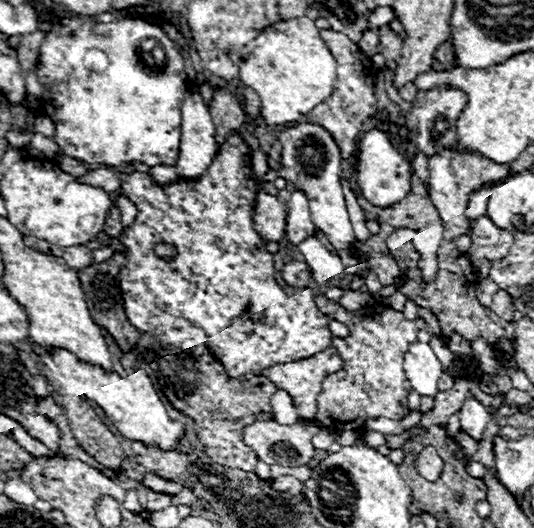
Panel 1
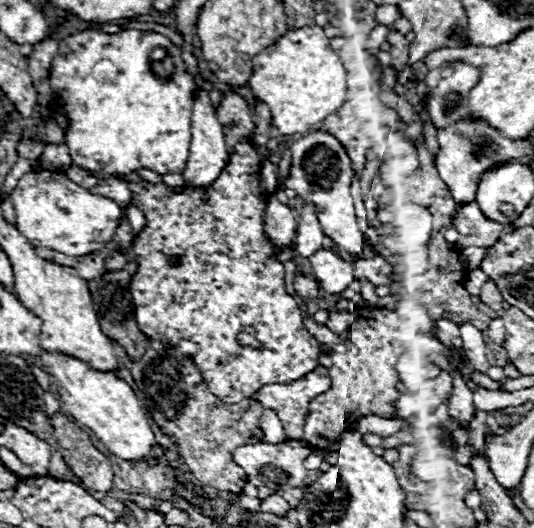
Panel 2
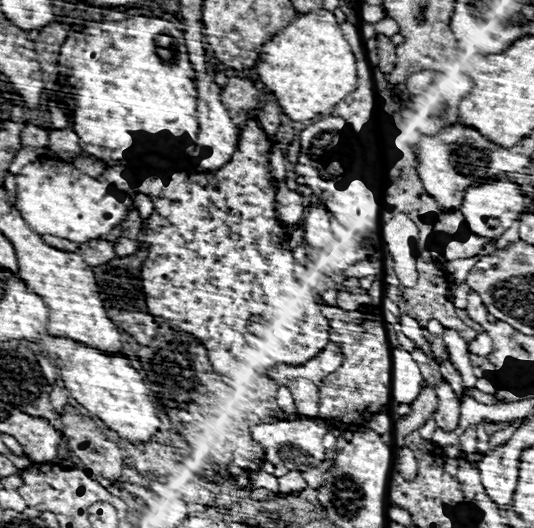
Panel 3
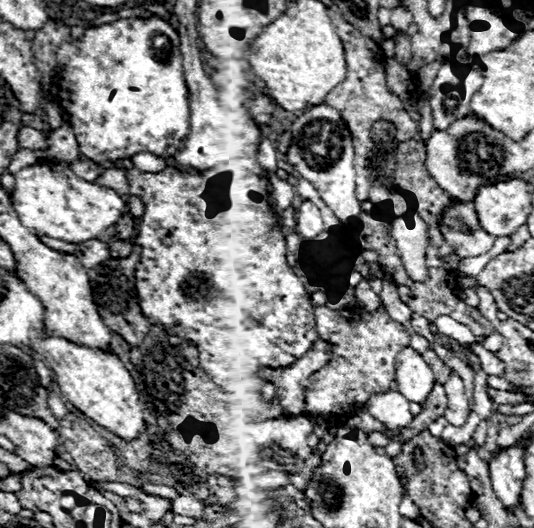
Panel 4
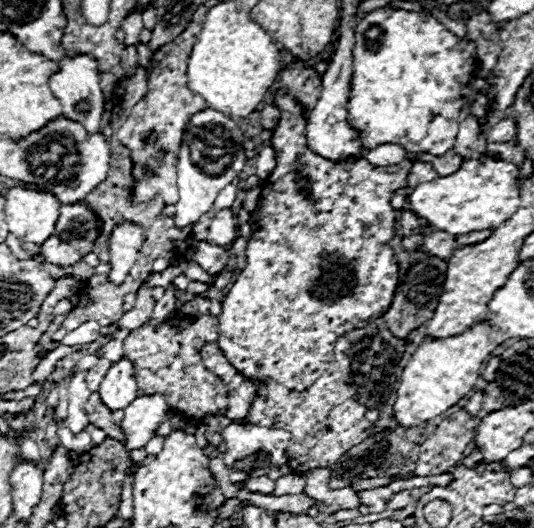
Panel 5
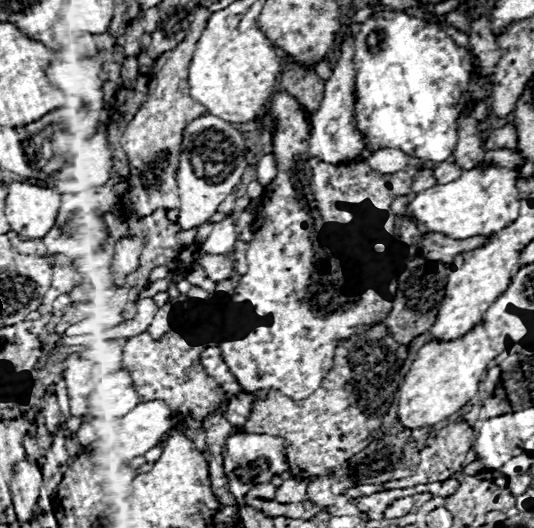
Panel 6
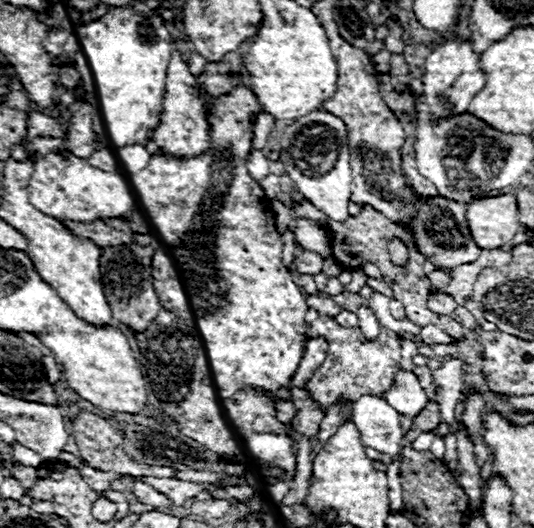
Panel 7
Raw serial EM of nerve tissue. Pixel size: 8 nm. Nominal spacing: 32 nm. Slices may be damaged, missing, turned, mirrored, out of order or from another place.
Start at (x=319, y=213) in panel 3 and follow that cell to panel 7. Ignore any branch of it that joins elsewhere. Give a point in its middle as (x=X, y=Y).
(x=308, y=234)

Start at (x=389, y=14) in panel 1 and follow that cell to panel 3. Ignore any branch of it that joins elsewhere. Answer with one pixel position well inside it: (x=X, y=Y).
(x=372, y=14)

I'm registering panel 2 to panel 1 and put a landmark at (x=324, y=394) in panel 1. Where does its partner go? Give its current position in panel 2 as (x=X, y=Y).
(x=312, y=415)

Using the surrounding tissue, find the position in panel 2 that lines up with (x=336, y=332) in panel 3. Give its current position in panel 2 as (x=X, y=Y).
(x=325, y=353)

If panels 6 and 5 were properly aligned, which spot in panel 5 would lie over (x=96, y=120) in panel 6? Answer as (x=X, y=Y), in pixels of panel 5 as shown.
(x=97, y=113)

